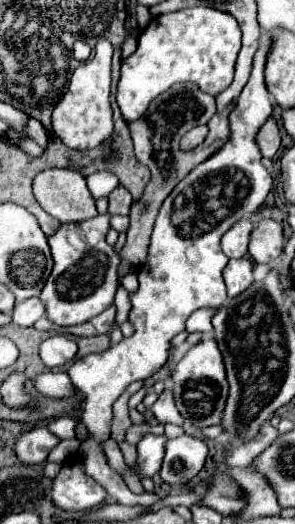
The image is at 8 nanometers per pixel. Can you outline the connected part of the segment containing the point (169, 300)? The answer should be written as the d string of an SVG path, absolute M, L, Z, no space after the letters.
M261 31L259 49L253 57L251 77L239 95L233 117L229 117L233 121L233 137L229 137L229 145L225 145L225 149L221 149L217 157L209 157L209 161L203 161L197 169L193 169L193 173L189 173L173 189L173 193L169 193L159 209L151 235L147 263L141 265L137 271L139 289L131 295L133 307L129 313L129 321L133 323L135 333L121 343L109 347L107 351L83 357L69 367L69 377L73 385L85 395L81 419L89 429L89 441L83 441L79 449L79 453L83 455L83 469L99 485L103 485L103 489L121 505L149 507L157 503L159 497L147 493L131 493L123 477L113 471L105 461L99 445L111 435L113 403L133 381L147 379L165 365L165 361L169 359L171 339L185 329L185 321L193 311L201 307L221 307L225 303L227 293L223 283L223 269L229 259L219 249L219 241L233 223L237 223L245 215L255 213L271 189L271 175L261 165L261 153L255 143L259 127L273 111L269 91L263 79L263 69L271 45L273 35Z

